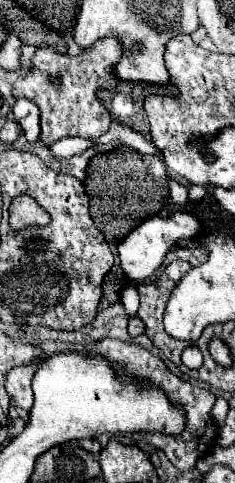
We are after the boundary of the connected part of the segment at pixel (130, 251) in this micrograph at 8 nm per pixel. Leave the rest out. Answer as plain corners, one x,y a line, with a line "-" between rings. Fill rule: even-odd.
176,212
170,214
166,218
162,216
154,216
154,218
146,218
138,224
138,228
134,228
120,244
118,244
118,256
120,256
120,266
124,270
124,274
134,280
134,282
142,282
146,278
150,278
156,268
160,268
160,264
164,262
166,252
172,248
172,244
178,238
196,238
200,234
200,222
186,212

